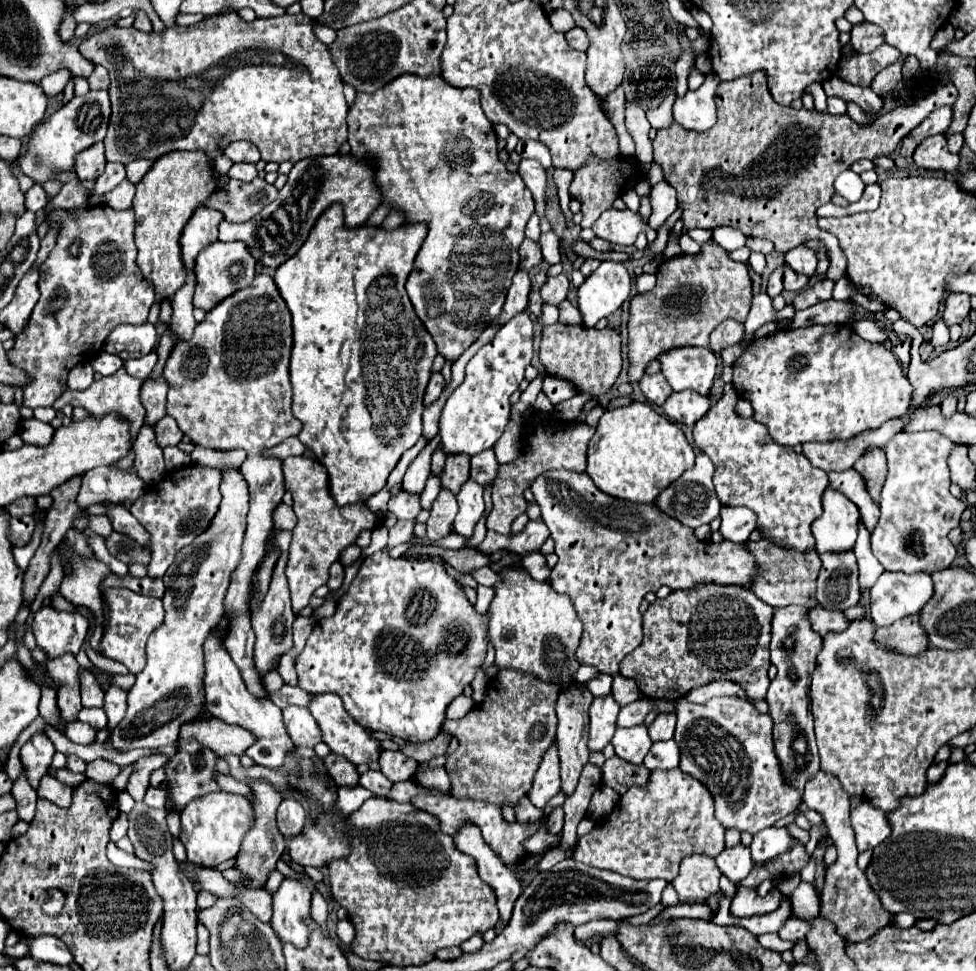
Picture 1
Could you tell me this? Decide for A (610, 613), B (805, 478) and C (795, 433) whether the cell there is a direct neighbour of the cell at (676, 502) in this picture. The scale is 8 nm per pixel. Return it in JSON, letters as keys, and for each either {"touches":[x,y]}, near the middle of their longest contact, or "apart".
{"A":{"touches":[671,516]},"B":{"touches":[712,476]},"C":"apart"}

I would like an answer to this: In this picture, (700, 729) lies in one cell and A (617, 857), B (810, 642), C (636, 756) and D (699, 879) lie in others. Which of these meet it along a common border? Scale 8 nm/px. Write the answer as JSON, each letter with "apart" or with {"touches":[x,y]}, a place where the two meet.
{"A":{"touches":[708,790]},"B":{"touches":[778,759]},"C":"apart","D":"apart"}

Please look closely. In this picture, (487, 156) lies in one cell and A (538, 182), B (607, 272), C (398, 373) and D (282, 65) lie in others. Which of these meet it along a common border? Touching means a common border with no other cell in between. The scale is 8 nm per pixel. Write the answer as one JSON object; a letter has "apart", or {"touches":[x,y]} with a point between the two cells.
{"A":{"touches":[528,189]},"B":"apart","C":{"touches":[406,281]},"D":{"touches":[347,123]}}

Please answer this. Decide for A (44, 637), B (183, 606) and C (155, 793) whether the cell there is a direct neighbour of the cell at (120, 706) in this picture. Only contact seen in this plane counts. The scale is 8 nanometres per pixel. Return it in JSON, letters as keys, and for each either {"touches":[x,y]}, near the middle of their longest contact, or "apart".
{"A":"apart","B":{"touches":[124,715]},"C":"apart"}

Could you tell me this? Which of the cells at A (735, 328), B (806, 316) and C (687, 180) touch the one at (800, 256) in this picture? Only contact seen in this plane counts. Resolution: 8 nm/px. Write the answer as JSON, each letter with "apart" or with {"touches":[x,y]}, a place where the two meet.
{"A":"apart","B":"apart","C":{"touches":[793,248]}}

